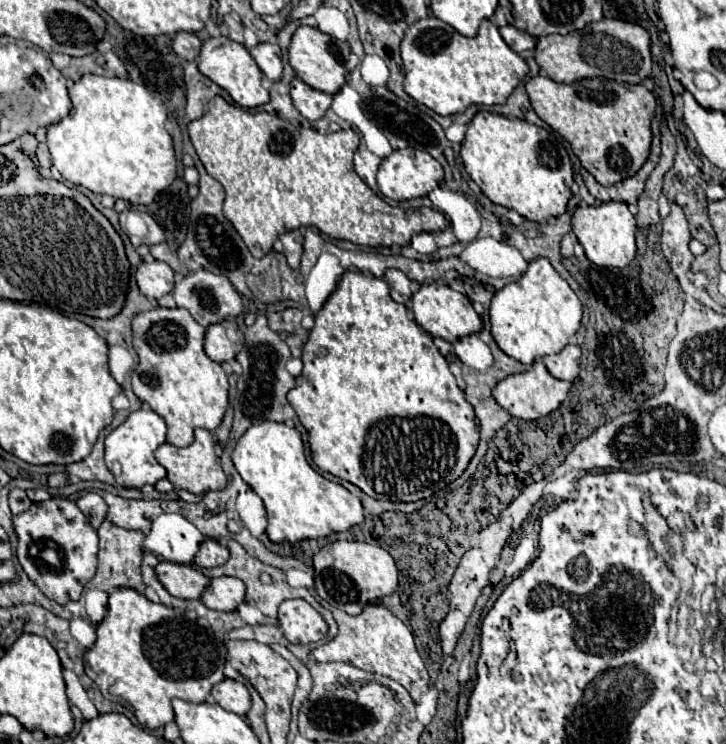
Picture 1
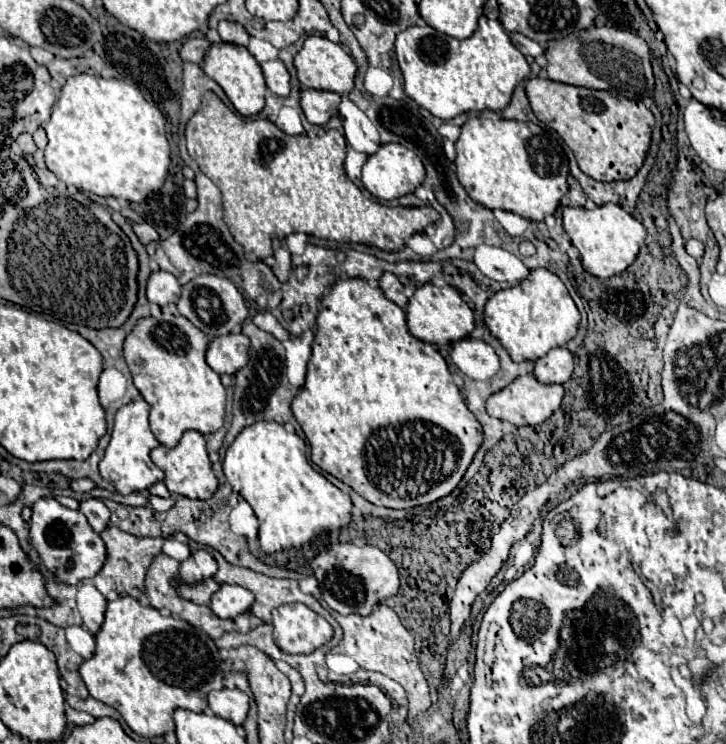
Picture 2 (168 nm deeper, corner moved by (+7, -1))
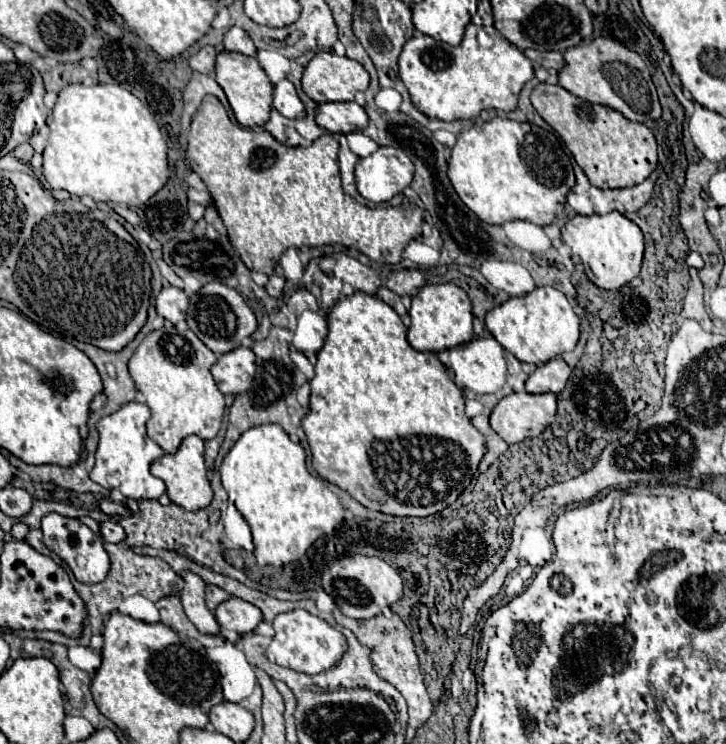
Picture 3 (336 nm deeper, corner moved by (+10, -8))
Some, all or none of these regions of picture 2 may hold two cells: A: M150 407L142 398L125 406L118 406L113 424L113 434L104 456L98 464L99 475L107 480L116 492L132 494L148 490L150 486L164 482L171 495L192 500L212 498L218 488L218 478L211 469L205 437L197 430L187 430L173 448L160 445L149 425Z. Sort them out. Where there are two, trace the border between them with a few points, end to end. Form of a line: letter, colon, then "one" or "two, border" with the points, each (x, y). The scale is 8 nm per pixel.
A: two, border (160, 445), (149, 454), (151, 460), (164, 474), (164, 481)

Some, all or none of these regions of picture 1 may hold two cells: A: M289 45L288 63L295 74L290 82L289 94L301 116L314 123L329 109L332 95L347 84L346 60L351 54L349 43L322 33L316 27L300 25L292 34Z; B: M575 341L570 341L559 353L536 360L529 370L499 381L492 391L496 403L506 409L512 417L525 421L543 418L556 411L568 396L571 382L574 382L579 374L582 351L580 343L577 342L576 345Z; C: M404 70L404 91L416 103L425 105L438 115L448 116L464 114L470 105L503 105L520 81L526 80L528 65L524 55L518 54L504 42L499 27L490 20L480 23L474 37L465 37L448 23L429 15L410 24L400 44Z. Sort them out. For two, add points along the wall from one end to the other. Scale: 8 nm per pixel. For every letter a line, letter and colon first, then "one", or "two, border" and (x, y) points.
A: two, border (294, 76), (297, 76), (317, 90), (327, 92), (331, 96)
B: two, border (543, 360), (543, 365), (553, 376), (570, 382)
C: one

